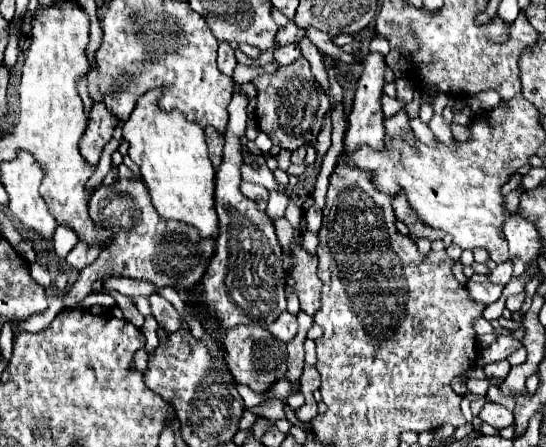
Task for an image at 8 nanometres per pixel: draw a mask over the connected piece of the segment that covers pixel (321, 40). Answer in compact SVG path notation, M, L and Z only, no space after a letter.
M308 26L305 30L307 31L308 38L320 51L330 56L334 56L346 64L355 61L353 54L346 53L340 47L334 45L330 41L331 38L327 33L321 32L313 26Z

